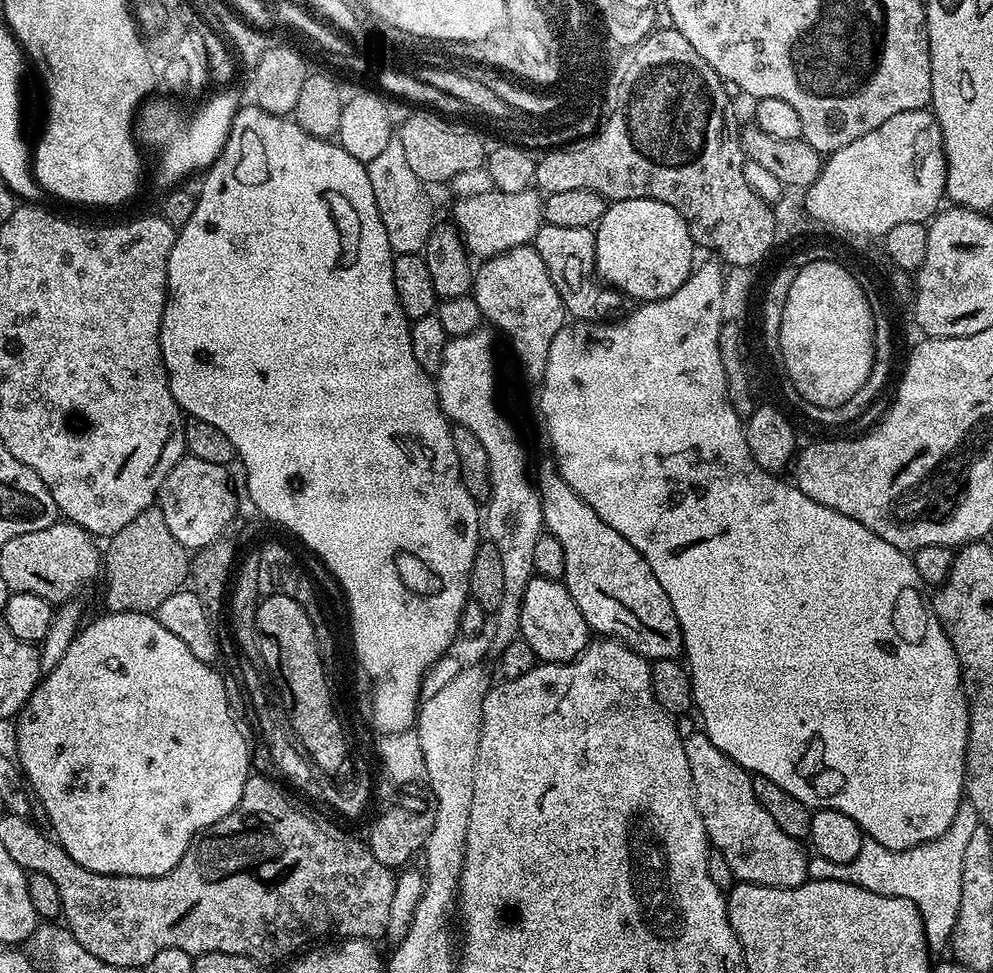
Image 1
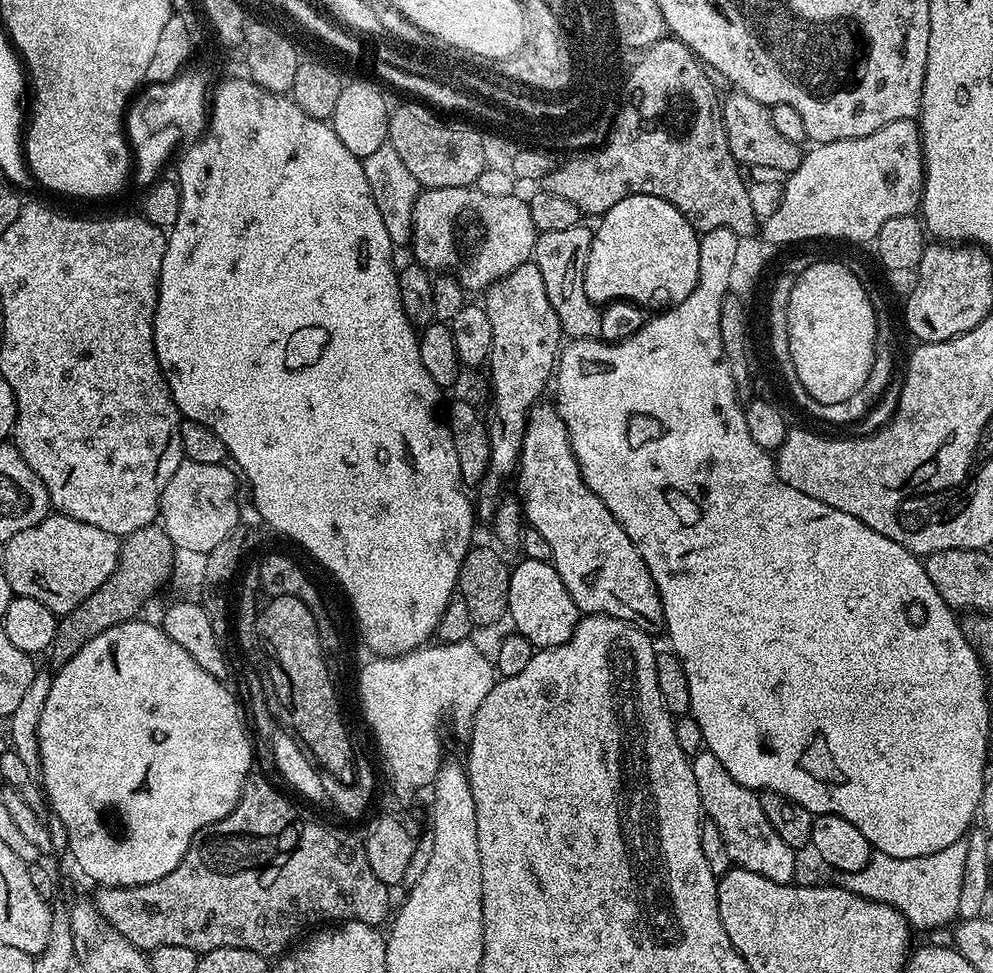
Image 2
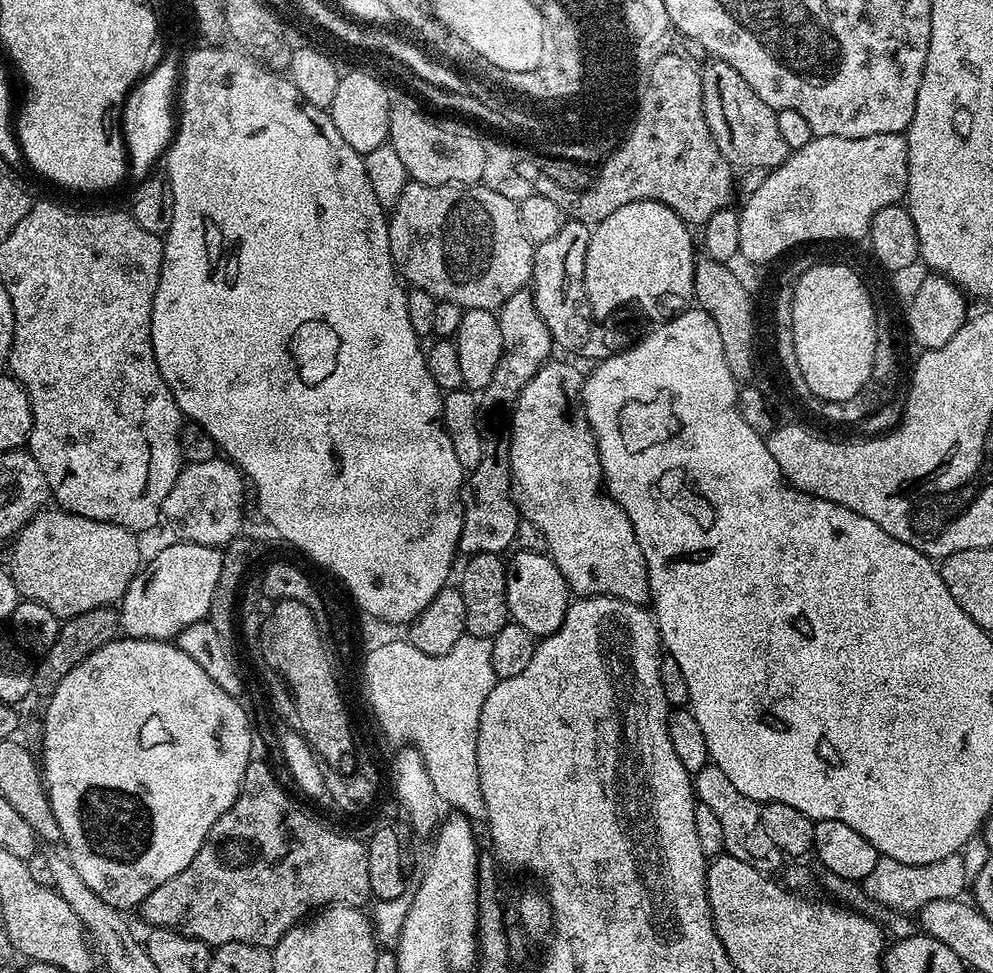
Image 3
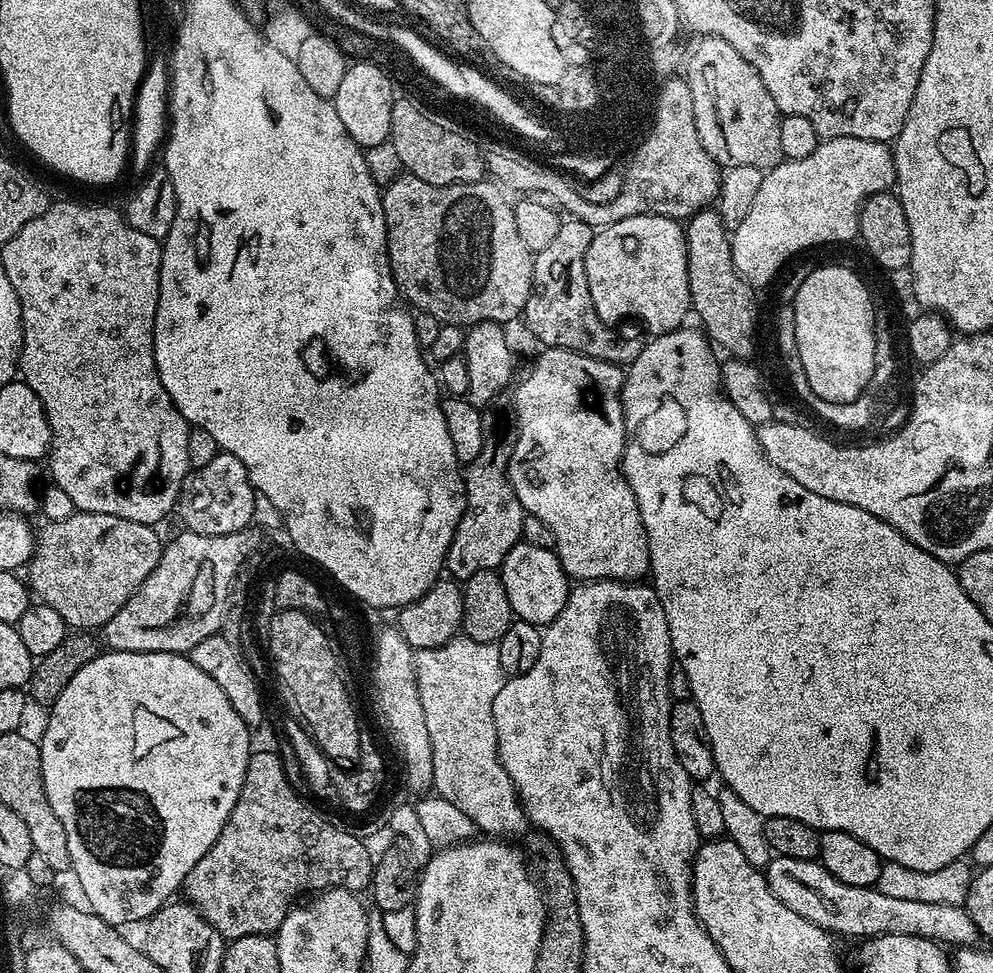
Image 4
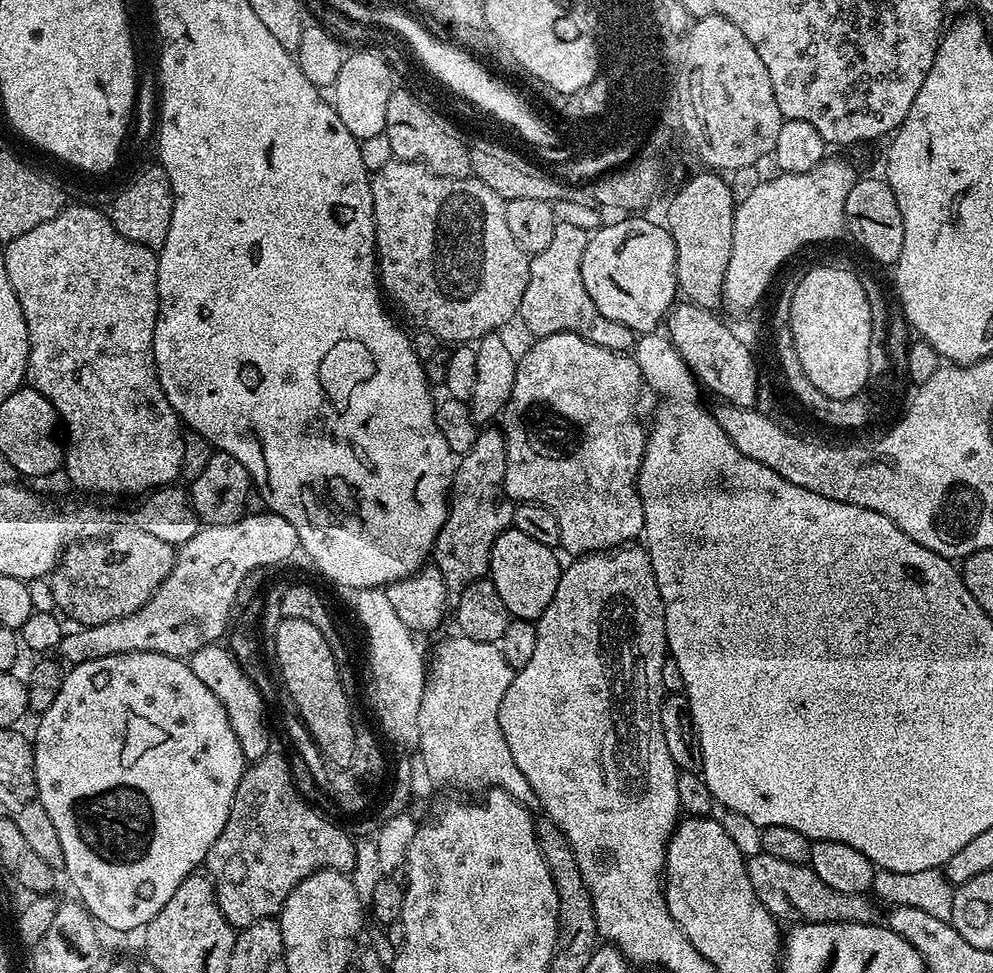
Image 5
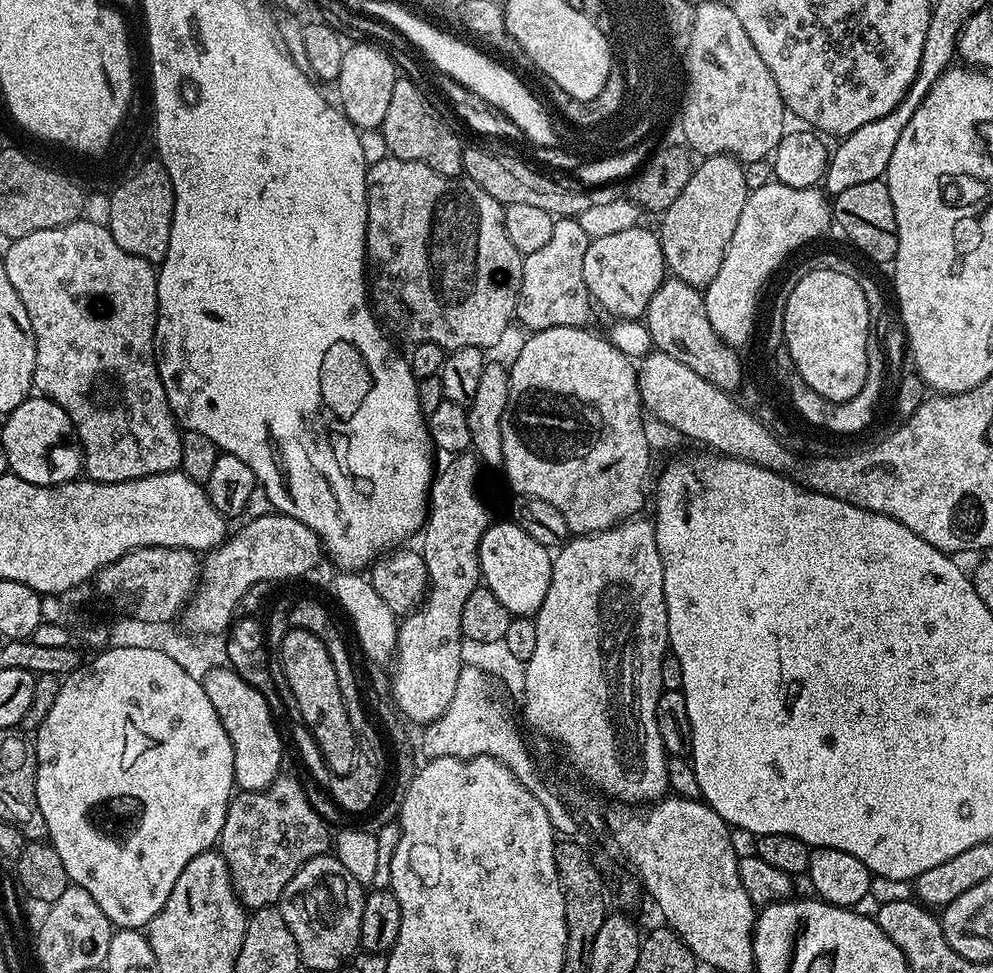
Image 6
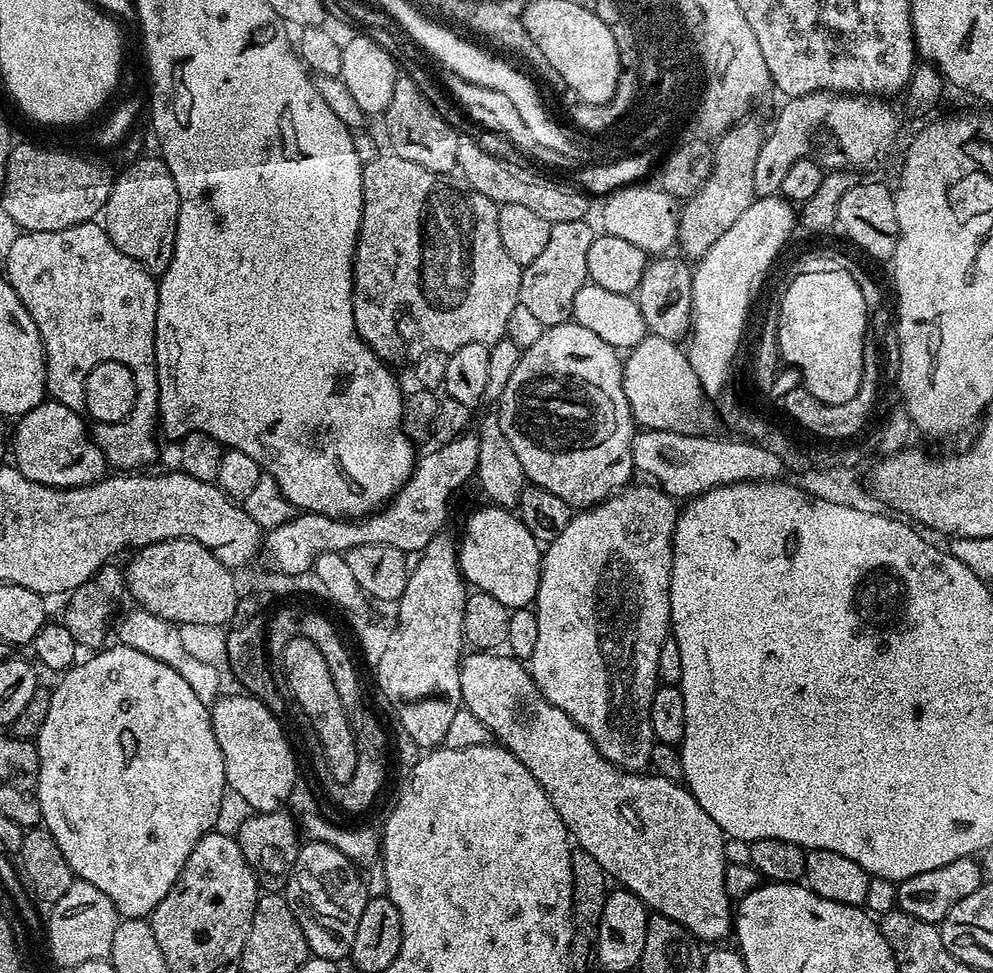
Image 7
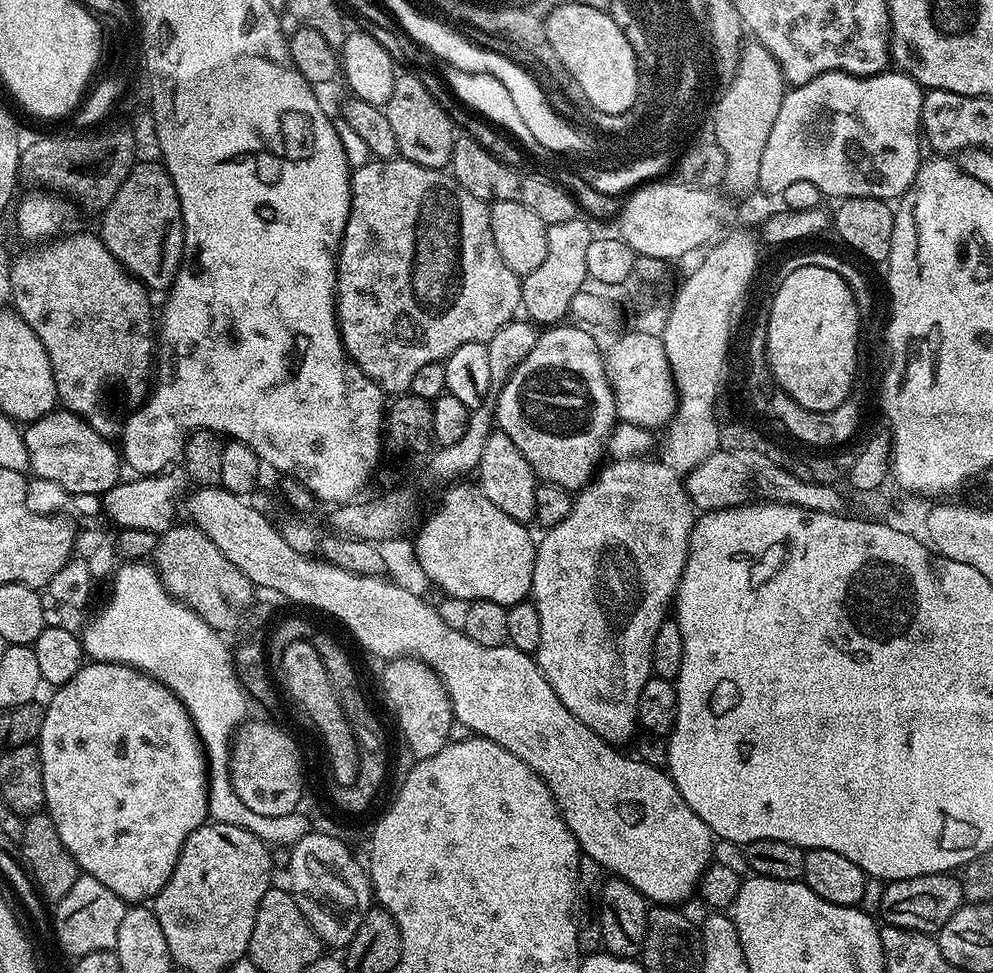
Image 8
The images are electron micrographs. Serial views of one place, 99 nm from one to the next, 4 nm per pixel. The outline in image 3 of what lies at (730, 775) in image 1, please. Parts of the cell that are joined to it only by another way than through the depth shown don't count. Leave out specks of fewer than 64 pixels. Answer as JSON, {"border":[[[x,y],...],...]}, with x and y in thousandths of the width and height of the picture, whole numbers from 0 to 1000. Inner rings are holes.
{"border":[[[714,783],[708,791],[700,794],[699,813],[702,823],[715,828],[715,832],[719,832],[725,843],[729,856],[729,876],[732,879],[743,882],[743,886],[751,886],[751,890],[759,890],[759,894],[764,896],[781,898],[787,895],[792,881],[783,874],[783,869],[779,869],[779,865],[775,865],[771,853],[767,853],[765,826],[745,815],[739,809],[739,804],[735,804],[735,800],[727,795],[722,785]]]}

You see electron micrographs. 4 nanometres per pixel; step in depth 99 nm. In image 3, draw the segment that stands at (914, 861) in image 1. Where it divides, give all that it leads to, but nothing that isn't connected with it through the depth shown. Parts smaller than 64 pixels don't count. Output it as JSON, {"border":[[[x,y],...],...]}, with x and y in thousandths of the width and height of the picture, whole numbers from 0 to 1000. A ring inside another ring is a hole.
{"border":[[[967,878],[936,888],[909,888],[895,880],[887,880],[884,890],[880,890],[876,898],[872,898],[872,902],[868,905],[868,913],[880,928],[887,929],[890,933],[922,939],[935,927],[964,924],[976,904]]]}

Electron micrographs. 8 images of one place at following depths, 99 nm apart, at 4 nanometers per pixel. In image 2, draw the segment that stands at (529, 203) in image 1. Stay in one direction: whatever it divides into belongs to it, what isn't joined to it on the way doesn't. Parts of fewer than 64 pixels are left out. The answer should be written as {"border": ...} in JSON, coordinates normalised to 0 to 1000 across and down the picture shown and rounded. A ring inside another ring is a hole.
{"border":[[[472,191],[469,193],[429,193],[424,196],[423,201],[417,208],[417,220],[415,221],[415,245],[413,248],[413,256],[415,255],[415,259],[417,262],[418,270],[426,271],[428,275],[434,277],[436,281],[439,282],[454,282],[458,288],[466,294],[472,301],[480,300],[480,302],[486,301],[488,298],[491,297],[497,290],[502,290],[509,284],[510,282],[514,282],[514,277],[518,277],[522,273],[526,273],[527,271],[533,270],[537,266],[539,257],[540,257],[540,244],[542,242],[540,233],[538,232],[538,224],[534,224],[534,212],[532,211],[532,206],[526,203],[523,206],[523,200],[517,199],[515,201],[511,201],[510,203],[496,203],[494,199],[489,199],[488,201],[485,199],[485,195],[481,195],[477,191]]]}

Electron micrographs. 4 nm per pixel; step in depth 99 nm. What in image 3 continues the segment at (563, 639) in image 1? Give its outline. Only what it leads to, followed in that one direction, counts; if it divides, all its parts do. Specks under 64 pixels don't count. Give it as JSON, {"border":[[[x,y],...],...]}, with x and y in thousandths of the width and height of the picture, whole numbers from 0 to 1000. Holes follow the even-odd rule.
{"border":[[[527,565],[517,566],[511,572],[510,583],[510,619],[513,634],[519,640],[530,643],[530,647],[534,647],[534,652],[541,656],[558,652],[566,643],[574,620],[574,605],[570,594],[566,594],[566,586],[562,586],[555,571],[547,567]]]}

